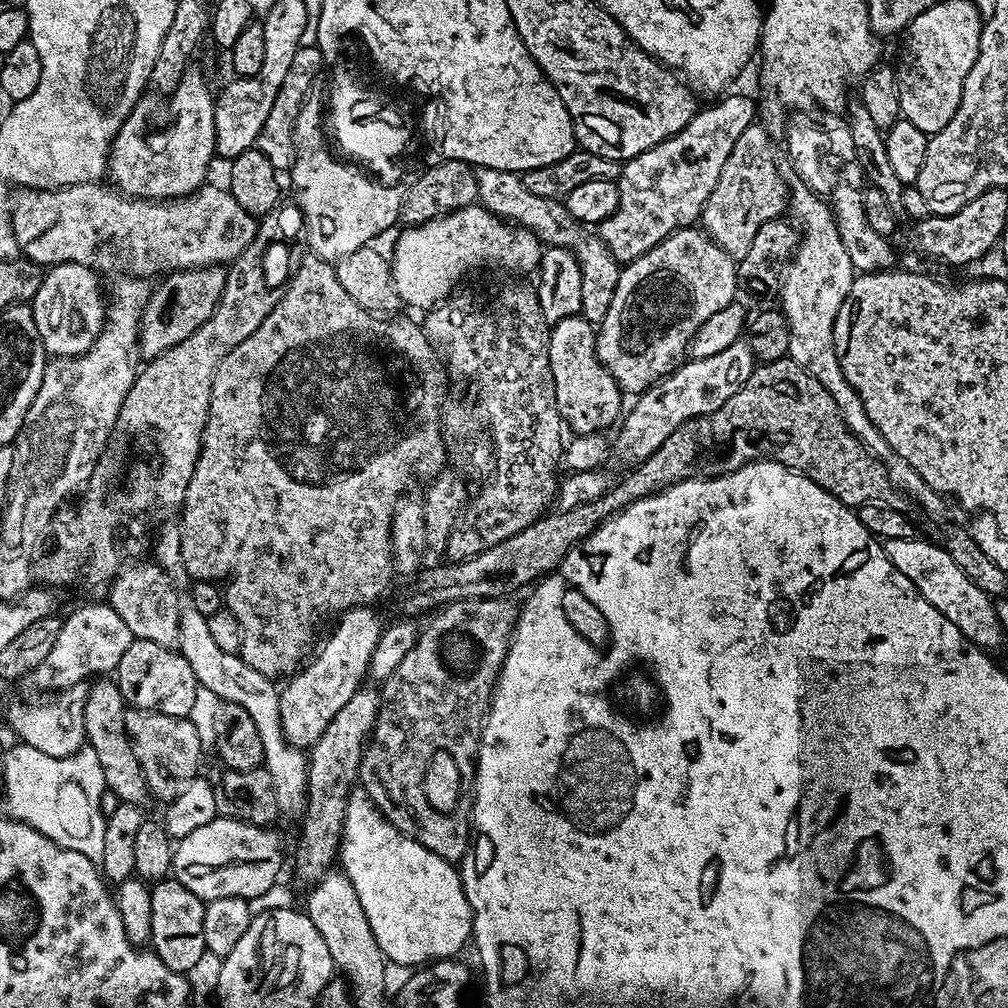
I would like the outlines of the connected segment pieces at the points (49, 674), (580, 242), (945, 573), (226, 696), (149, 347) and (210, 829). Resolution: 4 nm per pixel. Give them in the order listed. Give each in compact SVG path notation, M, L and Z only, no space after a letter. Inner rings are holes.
M84 602L67 617L63 617L58 634L50 646L50 650L41 656L31 669L32 684L41 693L63 690L115 673L118 662L122 662L122 654L130 650L134 639L130 626L118 618L118 614L107 602Z
M481 168L476 173L478 182L478 200L489 212L499 216L505 222L511 222L522 228L531 228L539 238L541 245L553 248L567 248L576 255L582 274L582 306L580 316L593 326L599 326L614 302L614 290L618 286L620 261L613 258L602 238L591 227L580 224L572 217L570 210L559 200L542 198L526 190L523 179L517 173L503 172L493 168Z
M894 538L883 541L886 558L890 558L890 562L894 562L894 566L902 570L902 574L906 574L910 582L914 582L920 596L926 598L926 602L930 602L934 610L950 618L950 622L958 626L958 630L971 644L977 644L985 650L993 650L992 648L999 646L1002 639L993 597L974 586L974 582L970 582L970 578L966 578L966 574L958 570L958 562L950 558L948 549L939 543L936 544L919 538Z
M185 607L180 613L178 651L186 658L186 662L190 662L190 670L194 670L199 687L214 690L221 702L237 703L253 718L264 747L262 767L274 782L275 807L281 813L299 813L306 803L308 791L308 756L301 749L288 744L282 734L282 722L278 714L280 693L277 685L267 676L258 674L258 670L250 667L239 655L223 651L213 641L207 622L208 617L198 614L198 610Z
M223 267L182 268L179 272L169 272L159 281L160 285L152 288L152 297L146 302L144 313L140 319L140 355L145 361L150 361L158 354L170 350L170 346L178 346L182 338L190 338L198 326L202 326L214 314L220 296L224 292L226 272Z
M217 815L215 820L178 841L172 853L171 875L199 900L237 896L250 902L277 883L284 852L280 849L279 834L272 831L276 830Z

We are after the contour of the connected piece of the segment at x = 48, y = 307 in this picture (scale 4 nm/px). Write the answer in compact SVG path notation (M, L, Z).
M53 264L43 273L38 294L30 302L30 307L34 314L34 326L38 326L38 334L49 357L81 356L83 352L90 350L90 346L94 346L98 334L104 329L106 298L96 292L100 284L92 271L87 264Z

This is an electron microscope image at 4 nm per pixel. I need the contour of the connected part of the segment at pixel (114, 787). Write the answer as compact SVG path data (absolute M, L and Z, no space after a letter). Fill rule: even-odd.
M100 678L88 684L88 697L84 707L84 738L87 747L98 754L105 789L116 794L119 803L144 806L150 800L150 793L142 774L142 766L138 766L138 758L134 758L134 750L130 747L130 738L126 734L127 713L128 708L115 679Z

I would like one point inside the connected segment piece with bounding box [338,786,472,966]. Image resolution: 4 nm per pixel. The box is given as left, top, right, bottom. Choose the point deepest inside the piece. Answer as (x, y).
(414, 900)

